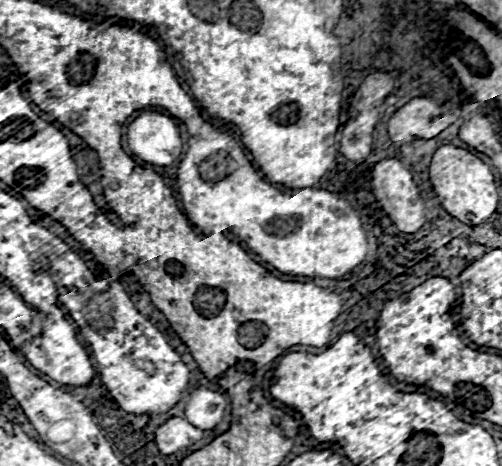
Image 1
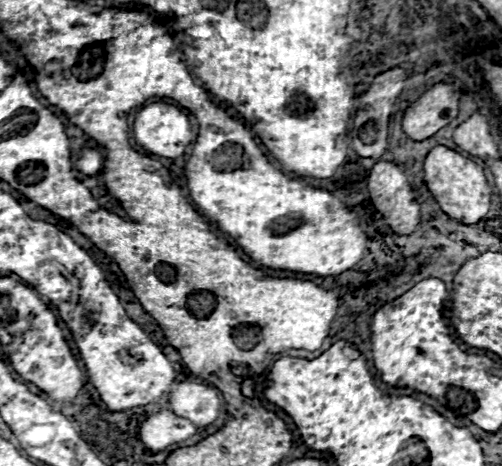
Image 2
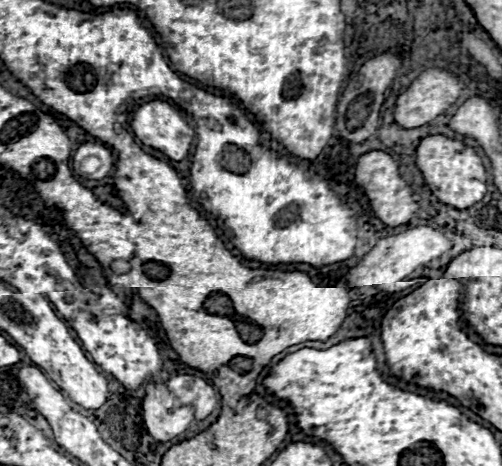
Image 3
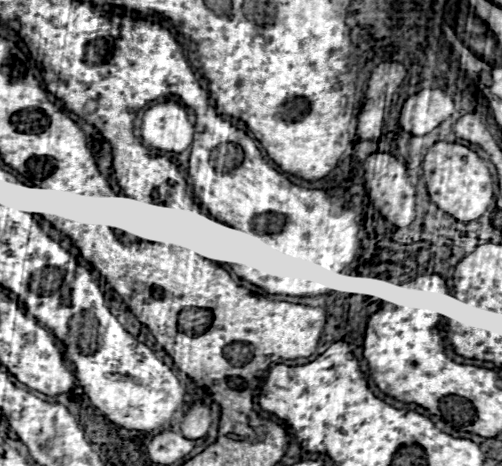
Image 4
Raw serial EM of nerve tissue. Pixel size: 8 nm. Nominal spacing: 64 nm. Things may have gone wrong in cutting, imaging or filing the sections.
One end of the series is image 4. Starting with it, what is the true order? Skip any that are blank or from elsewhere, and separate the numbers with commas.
4, 1, 2, 3

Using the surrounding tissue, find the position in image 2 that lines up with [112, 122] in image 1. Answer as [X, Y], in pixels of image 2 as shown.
[118, 116]

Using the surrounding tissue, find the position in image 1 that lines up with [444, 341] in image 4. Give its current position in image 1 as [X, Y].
[457, 329]

